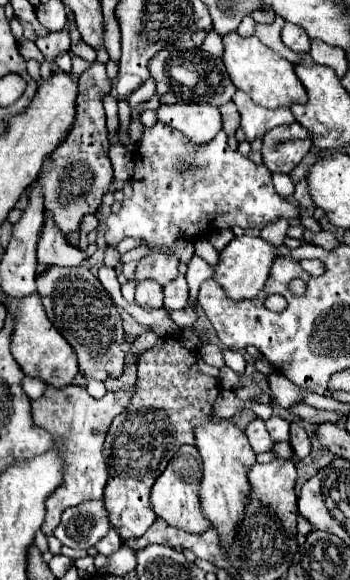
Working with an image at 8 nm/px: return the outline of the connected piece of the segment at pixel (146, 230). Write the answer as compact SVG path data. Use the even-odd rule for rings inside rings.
M156 121L152 127L142 129L132 159L132 197L124 199L122 209L110 213L104 225L108 245L118 245L122 239L134 237L152 249L150 255L138 261L136 279L158 279L160 285L174 279L180 259L172 251L172 245L180 239L192 241L234 225L250 229L280 217L296 219L300 215L294 203L276 193L272 173L264 165L256 165L228 147L224 131L216 139L196 145L180 131Z

